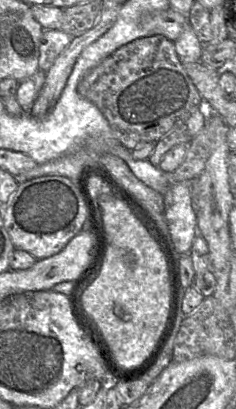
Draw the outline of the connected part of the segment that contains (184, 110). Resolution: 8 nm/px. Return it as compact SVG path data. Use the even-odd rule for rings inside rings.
M162 35L139 38L120 47L87 71L79 81L77 90L100 109L115 136L130 150L140 142L156 143L171 130L185 125L190 115L204 106L200 92L177 54L174 41Z

